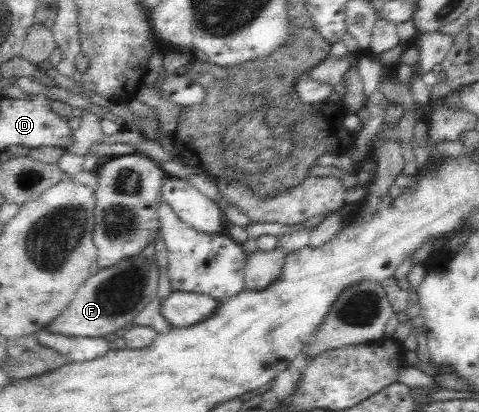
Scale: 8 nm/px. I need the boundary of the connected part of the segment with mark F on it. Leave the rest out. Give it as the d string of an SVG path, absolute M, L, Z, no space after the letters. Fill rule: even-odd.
M142 252L131 256L126 256L116 262L113 266L100 268L96 274L89 275L78 291L73 295L71 302L67 308L56 316L47 326L50 332L56 334L65 334L73 337L105 337L105 334L115 333L116 330L126 328L129 323L133 323L135 316L139 314L147 306L147 304L155 300L157 292L159 292L159 265L154 261L148 261L147 256Z

